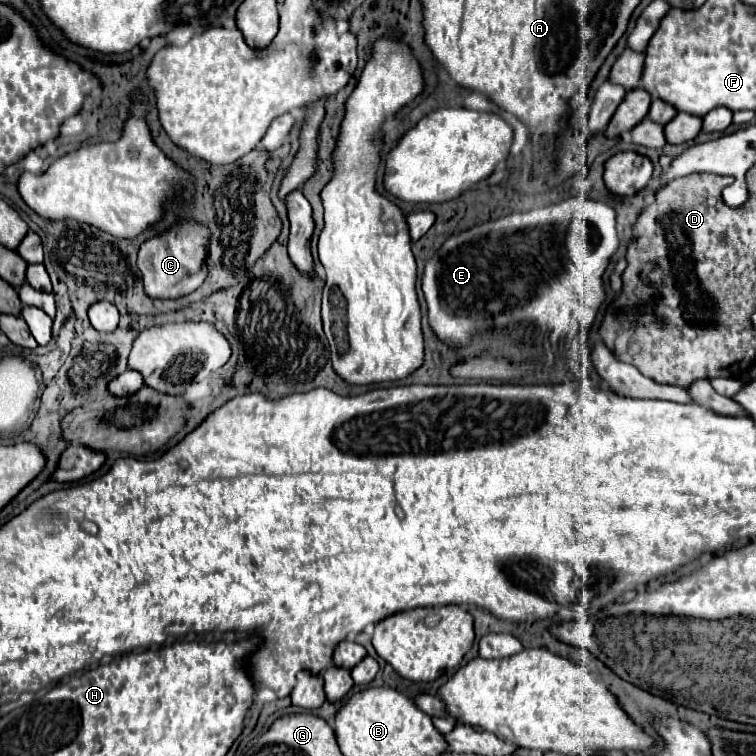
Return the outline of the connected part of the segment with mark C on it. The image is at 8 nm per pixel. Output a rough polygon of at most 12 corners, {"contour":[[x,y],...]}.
{"contour":[[182,222],[146,240],[138,270],[150,298],[194,292],[208,228]]}

